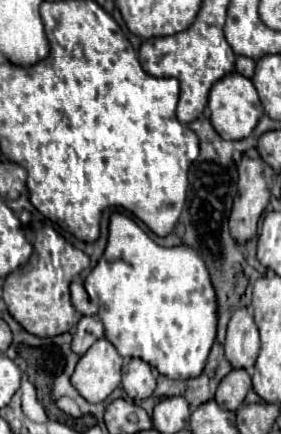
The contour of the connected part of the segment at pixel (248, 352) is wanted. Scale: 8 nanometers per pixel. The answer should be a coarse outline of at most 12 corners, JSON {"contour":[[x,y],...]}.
{"contour":[[237,308],[227,326],[225,358],[251,370],[259,334],[247,308]]}

